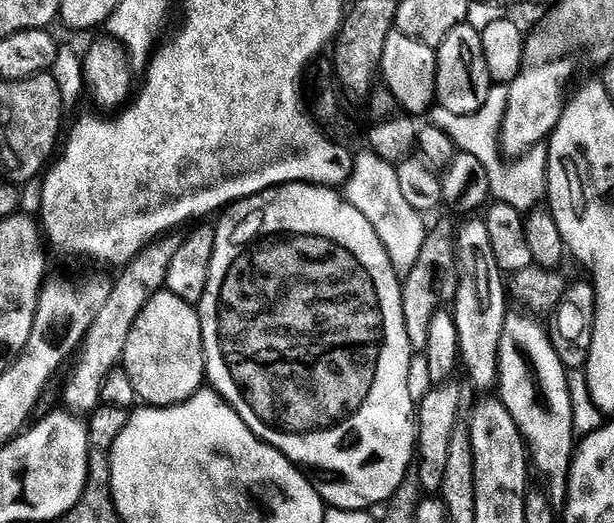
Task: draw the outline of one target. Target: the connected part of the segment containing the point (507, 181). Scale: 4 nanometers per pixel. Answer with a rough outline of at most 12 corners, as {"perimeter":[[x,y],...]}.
{"perimeter":[[507,86],[477,113],[429,112],[461,152],[480,161],[490,195],[521,213],[547,196],[548,151],[532,147],[500,167]]}

